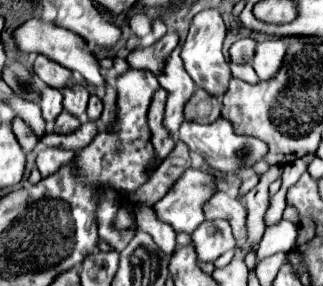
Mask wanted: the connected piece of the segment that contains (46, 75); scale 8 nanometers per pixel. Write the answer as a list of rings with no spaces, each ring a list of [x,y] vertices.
[[[38,56],[36,58],[36,76],[40,76],[40,80],[44,80],[52,88],[62,88],[70,80],[70,70],[48,60],[46,56]]]

